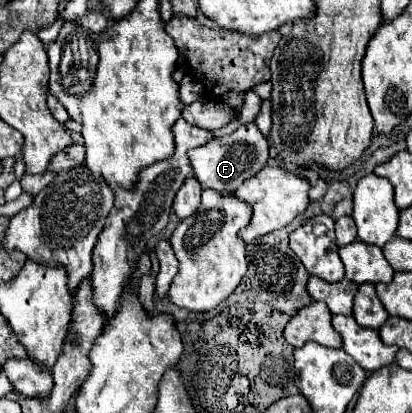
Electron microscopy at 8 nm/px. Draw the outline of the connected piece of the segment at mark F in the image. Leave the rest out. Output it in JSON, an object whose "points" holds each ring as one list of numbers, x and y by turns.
{"points":[[246,123,240,125,232,135,214,137,206,145,190,149,188,159,202,189,214,189,220,195,232,195,246,179,250,179,264,167,264,163,268,161,268,141,260,133,256,123]]}

